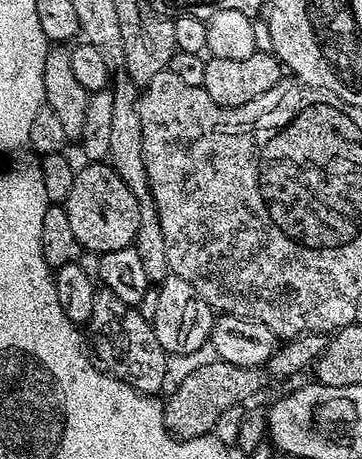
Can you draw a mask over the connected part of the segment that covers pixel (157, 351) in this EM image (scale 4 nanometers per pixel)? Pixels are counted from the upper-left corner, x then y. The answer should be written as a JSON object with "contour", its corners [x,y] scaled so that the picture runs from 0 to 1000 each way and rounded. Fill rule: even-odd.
{"contour":[[[290,630],[265,632],[265,656],[254,656],[254,691],[243,706],[243,756],[296,817],[343,830],[390,861],[434,863],[436,850],[464,834],[464,776],[442,743],[431,743],[417,697],[406,688],[401,695],[387,680],[381,669],[331,656],[320,638]]]}

